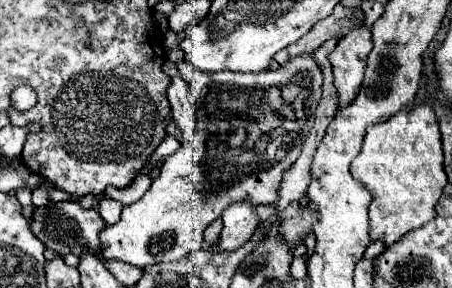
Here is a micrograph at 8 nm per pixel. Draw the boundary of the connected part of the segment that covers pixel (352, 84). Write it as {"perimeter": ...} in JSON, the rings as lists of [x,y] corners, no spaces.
{"perimeter":[[[360,25],[348,35],[344,35],[336,49],[330,53],[332,73],[334,73],[334,87],[338,91],[338,109],[348,107],[362,85],[366,57],[372,49],[372,33]]]}

